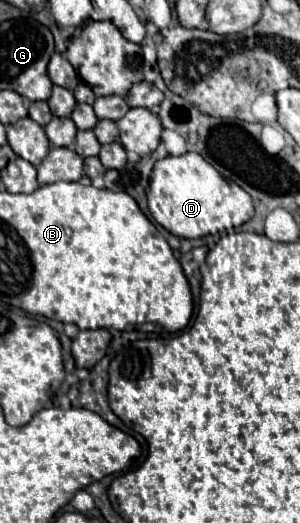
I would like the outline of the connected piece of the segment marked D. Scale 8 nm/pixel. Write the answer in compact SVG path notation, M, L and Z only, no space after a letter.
M198 152L182 156L166 156L152 168L148 188L148 208L158 224L178 238L200 238L208 234L232 231L254 216L252 198L234 182L228 182L220 172L200 158Z

